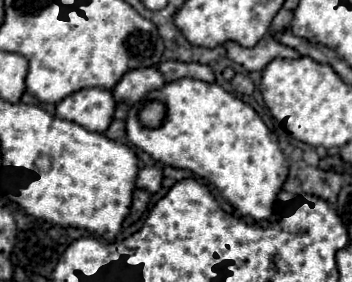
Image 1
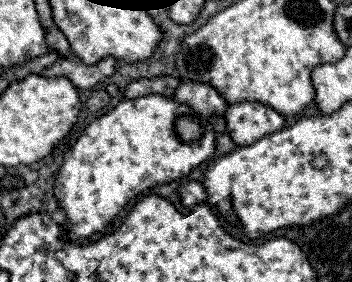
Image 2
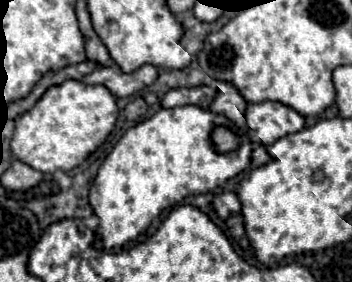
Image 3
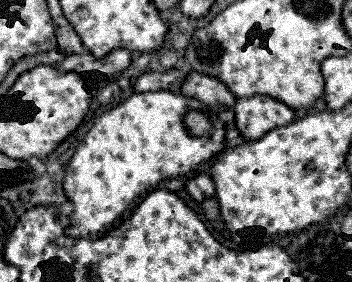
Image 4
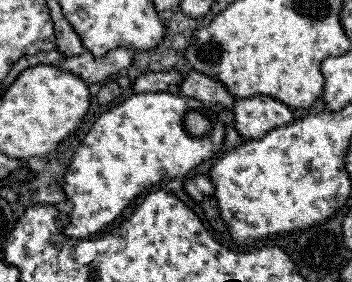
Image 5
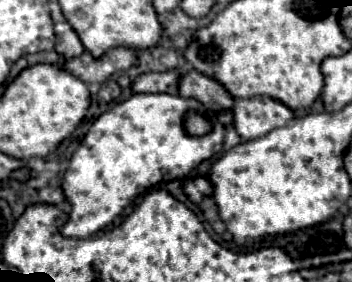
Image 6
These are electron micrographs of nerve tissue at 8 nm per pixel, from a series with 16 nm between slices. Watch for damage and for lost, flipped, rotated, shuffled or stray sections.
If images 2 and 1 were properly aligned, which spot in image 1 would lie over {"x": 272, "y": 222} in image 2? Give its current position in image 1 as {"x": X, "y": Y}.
{"x": 92, "y": 223}

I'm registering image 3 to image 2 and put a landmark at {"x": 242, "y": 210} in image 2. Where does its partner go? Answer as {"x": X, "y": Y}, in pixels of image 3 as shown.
{"x": 256, "y": 235}

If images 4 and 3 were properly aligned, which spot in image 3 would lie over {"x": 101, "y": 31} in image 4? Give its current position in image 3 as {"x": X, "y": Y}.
{"x": 130, "y": 46}

